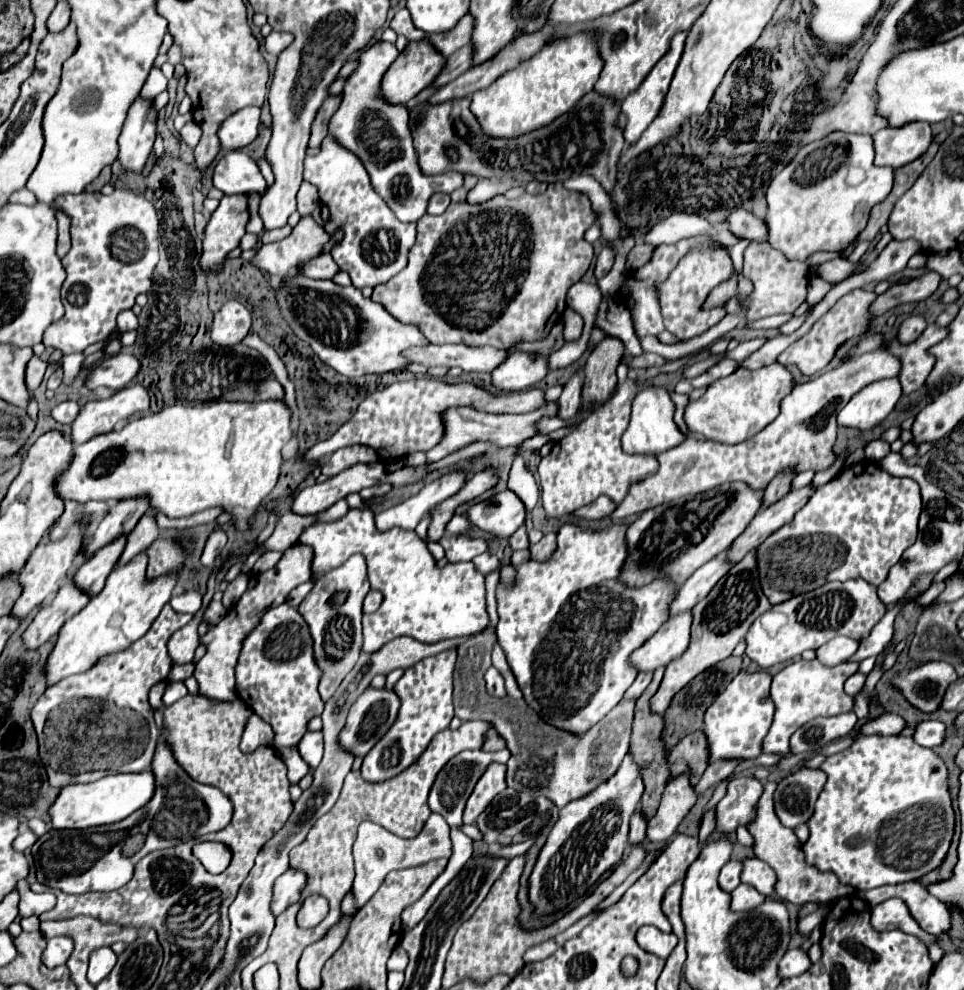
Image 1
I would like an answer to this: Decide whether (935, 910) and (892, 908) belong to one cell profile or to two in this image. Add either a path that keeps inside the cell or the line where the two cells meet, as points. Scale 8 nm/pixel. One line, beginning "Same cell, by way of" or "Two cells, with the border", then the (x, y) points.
Two cells, with the border (870, 907), (879, 905), (879, 903), (887, 901), (887, 899), (899, 898), (905, 903), (911, 917), (917, 921), (923, 931), (939, 937)

